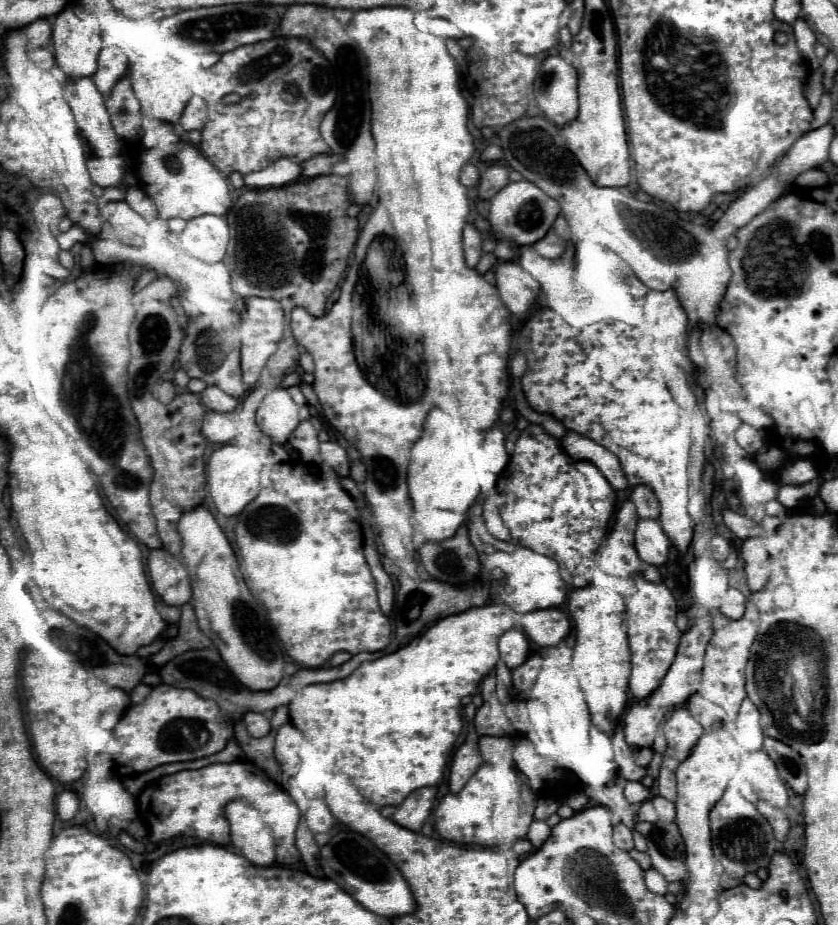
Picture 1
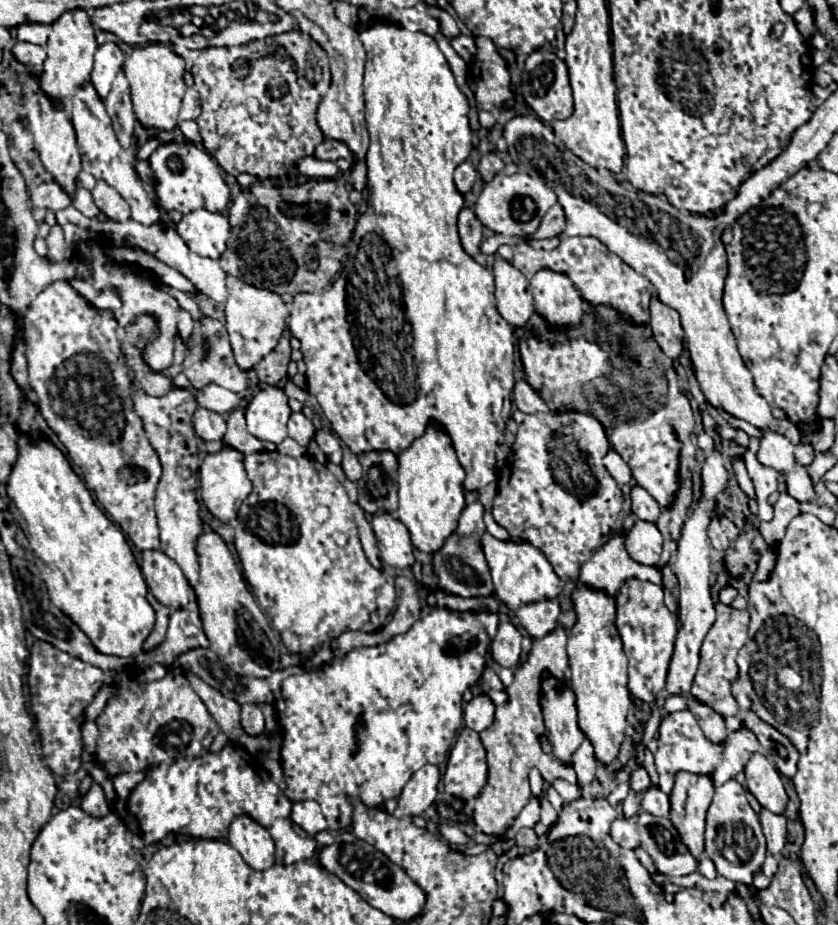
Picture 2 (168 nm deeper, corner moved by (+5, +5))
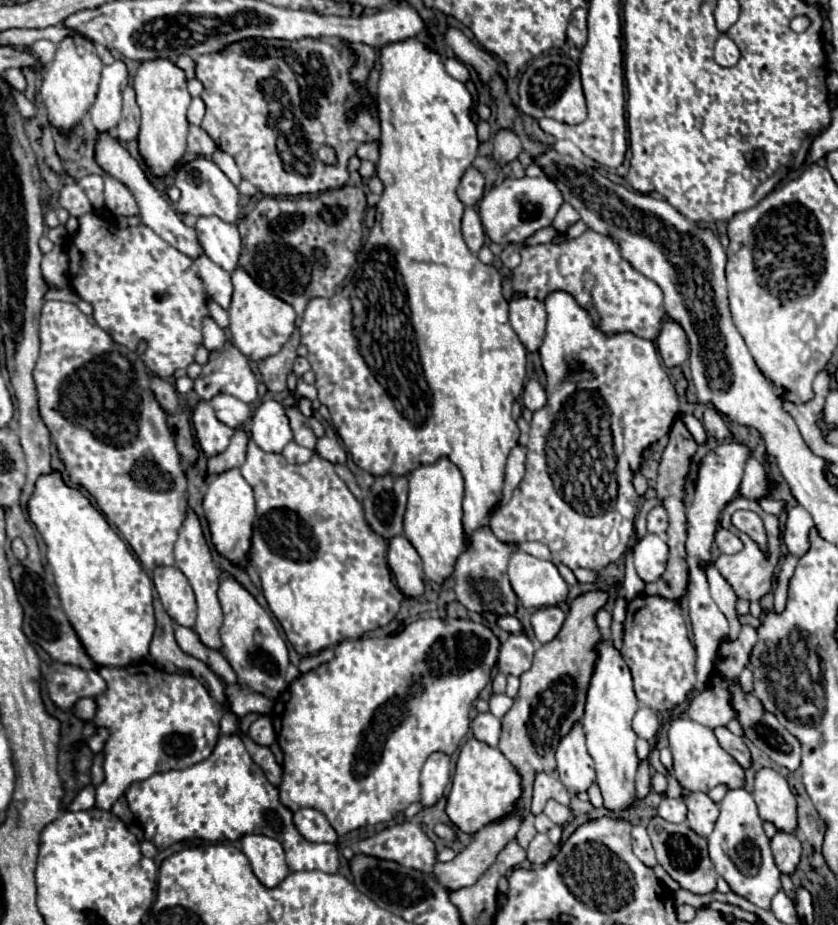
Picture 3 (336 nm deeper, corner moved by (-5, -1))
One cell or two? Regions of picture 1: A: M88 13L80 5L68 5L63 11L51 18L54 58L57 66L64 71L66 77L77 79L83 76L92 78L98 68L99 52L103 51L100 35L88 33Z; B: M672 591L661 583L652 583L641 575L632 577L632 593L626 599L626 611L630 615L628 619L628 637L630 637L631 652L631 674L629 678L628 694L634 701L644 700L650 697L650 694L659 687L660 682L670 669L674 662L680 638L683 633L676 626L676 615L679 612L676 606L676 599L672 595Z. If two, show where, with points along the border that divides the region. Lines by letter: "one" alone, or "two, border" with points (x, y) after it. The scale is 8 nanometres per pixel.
A: one
B: one

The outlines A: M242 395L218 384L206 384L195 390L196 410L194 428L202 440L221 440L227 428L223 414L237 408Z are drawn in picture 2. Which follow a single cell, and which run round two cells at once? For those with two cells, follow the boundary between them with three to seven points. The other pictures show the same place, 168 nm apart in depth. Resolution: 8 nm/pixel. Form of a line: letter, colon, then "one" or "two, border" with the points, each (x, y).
A: two, border (197, 407), (203, 406), (222, 414)

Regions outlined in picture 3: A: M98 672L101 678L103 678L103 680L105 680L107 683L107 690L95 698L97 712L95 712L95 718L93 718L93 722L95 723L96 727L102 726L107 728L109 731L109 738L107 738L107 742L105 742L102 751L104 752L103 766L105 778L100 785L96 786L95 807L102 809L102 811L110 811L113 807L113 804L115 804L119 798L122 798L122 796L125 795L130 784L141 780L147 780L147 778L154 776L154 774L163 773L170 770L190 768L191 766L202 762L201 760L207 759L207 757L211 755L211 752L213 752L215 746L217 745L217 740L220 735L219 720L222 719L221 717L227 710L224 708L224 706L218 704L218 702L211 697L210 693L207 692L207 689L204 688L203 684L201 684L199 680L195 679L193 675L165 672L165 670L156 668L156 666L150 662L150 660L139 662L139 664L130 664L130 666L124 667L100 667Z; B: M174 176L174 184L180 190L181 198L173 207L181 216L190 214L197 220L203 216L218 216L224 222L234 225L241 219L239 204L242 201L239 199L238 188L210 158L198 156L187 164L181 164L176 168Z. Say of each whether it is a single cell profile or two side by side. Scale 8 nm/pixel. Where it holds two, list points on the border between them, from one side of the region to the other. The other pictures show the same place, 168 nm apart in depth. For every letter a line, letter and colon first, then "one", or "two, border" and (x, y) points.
A: one
B: one

